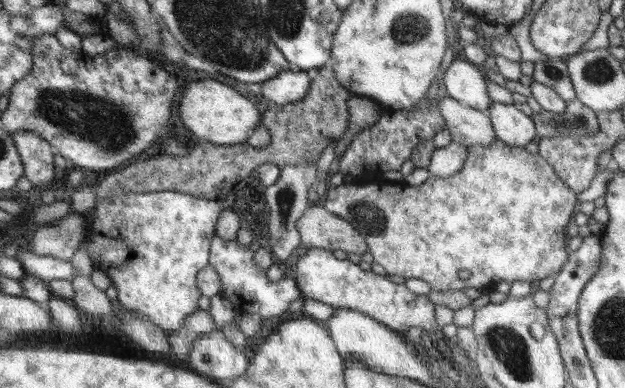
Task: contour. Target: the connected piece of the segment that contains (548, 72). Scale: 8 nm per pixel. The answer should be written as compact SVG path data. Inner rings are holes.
M562 59L540 60L534 63L531 80L549 85L555 89L566 102L577 99L575 88L570 80L566 63Z

